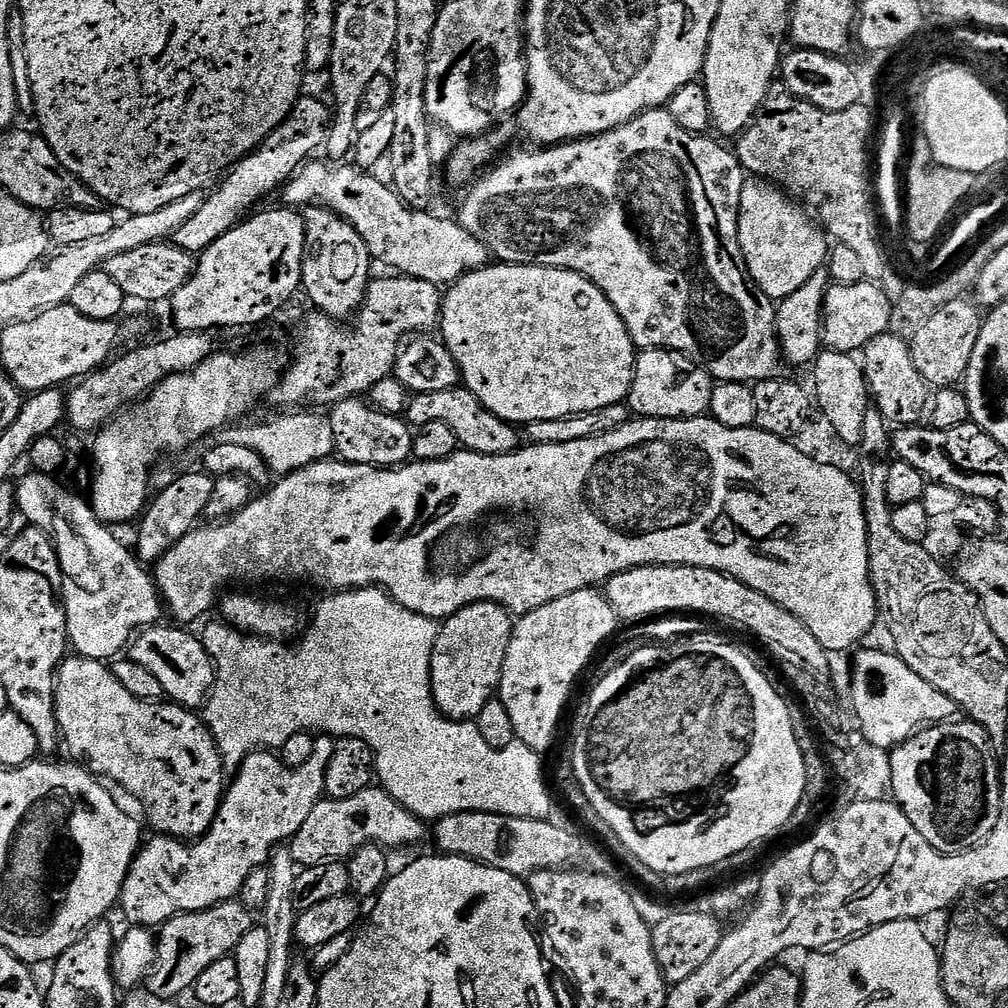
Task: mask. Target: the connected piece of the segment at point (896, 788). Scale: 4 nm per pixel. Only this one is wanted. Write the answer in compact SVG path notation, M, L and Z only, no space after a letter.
M967 718L933 724L917 732L905 744L891 749L894 800L930 846L943 855L954 856L979 847L1000 822L1000 764L992 751L994 745L986 730Z

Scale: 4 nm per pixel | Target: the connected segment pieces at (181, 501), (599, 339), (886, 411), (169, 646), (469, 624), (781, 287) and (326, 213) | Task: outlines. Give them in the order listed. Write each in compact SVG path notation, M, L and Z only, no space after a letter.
M206 472L186 474L172 483L143 515L144 522L138 536L138 550L136 549L140 562L148 566L159 563L168 551L197 527L216 491L217 481Z
M494 262L487 268L480 268L477 272L468 272L455 284L451 285L449 296L446 296L446 308L448 313L443 313L442 326L444 322L444 338L442 344L448 348L450 354L460 368L463 387L477 396L478 402L485 407L490 414L496 415L506 423L513 426L520 424L540 425L548 421L565 420L568 417L582 417L588 413L603 412L611 409L611 404L616 404L625 399L632 390L632 378L636 370L638 349L633 344L618 310L594 286L592 280L571 272L565 268L543 268L537 264L510 264L507 262Z
M890 335L878 336L862 349L864 379L868 382L875 411L877 408L892 426L916 426L929 419L934 392L914 366L911 343Z
M152 626L145 629L133 643L130 650L131 659L138 662L139 665L145 666L158 678L160 688L165 691L167 696L173 703L178 704L189 710L201 709L209 699L216 685L216 665L209 656L209 652L205 650L203 641L190 633L178 628L156 628L160 626Z
M472 604L468 608L463 608L462 611L456 612L443 621L440 629L440 638L436 642L436 651L432 653L432 696L436 699L436 706L448 717L449 720L463 720L472 722L477 719L479 713L486 706L488 700L493 699L497 695L498 689L502 684L504 675L504 659L508 656L508 644L512 641L512 633L514 631L514 616L502 604Z
M752 183L740 195L742 254L761 293L769 296L773 302L781 302L799 293L806 282L810 282L812 276L825 267L830 256L830 244L825 233L813 223L809 213L793 197L771 183Z
M320 204L307 206L308 208L303 209L302 212L305 239L309 243L316 242L326 248L319 252L319 259L316 262L317 268L323 272L318 273L317 276L305 275L302 290L306 292L319 313L329 316L337 322L345 322L344 320L350 316L355 317L365 302L370 281L366 273L372 266L369 248L361 234L341 216Z

